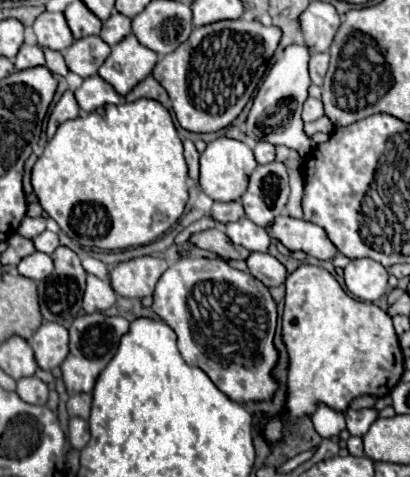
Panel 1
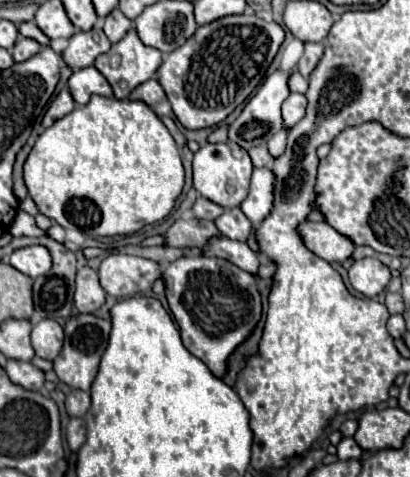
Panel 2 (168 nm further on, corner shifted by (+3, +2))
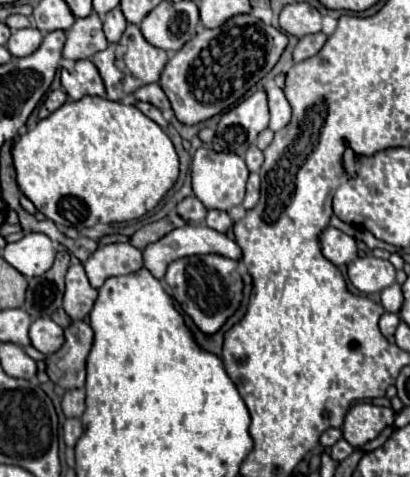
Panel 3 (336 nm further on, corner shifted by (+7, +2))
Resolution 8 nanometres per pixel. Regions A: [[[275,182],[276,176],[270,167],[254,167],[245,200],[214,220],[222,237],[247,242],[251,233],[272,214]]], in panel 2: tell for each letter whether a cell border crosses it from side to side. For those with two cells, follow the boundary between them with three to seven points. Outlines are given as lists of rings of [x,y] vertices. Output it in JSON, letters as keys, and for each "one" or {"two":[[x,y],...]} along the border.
{"A":{"two":[[237,207],[247,218],[255,229]]}}

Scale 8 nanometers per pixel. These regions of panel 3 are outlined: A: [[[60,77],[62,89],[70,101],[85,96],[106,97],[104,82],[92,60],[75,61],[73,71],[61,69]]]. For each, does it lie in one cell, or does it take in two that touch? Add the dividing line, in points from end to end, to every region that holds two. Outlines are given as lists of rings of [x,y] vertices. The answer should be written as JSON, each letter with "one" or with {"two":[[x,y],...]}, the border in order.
{"A":"one"}

